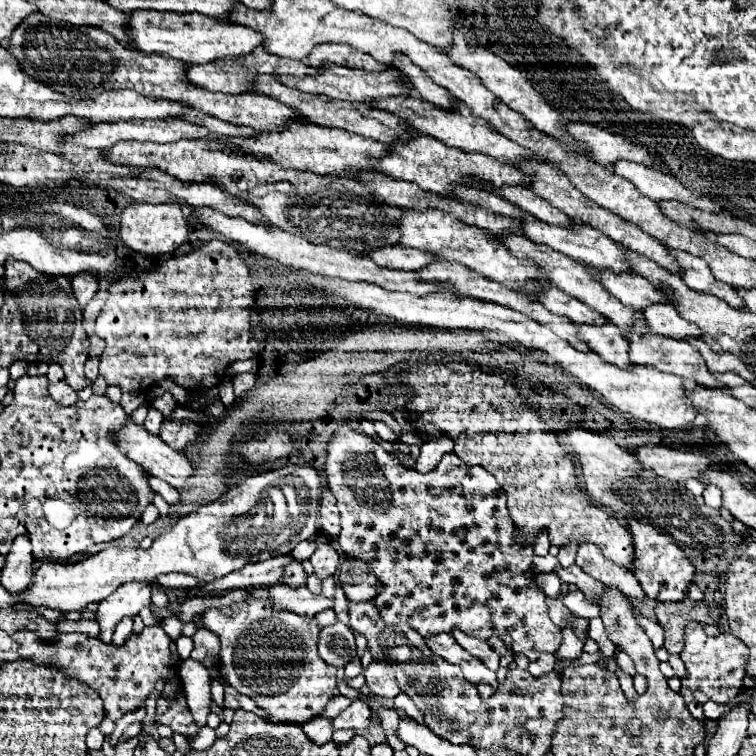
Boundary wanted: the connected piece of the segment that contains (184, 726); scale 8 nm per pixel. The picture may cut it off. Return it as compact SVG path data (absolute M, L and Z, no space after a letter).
M179 692L175 698L157 700L157 722L169 726L173 732L183 734L185 738L193 738L199 730L187 708L187 698L183 692Z

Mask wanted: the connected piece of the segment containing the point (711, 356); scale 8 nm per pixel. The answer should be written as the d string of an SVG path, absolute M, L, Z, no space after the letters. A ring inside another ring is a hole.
M703 344L699 350L701 350L701 354L703 354L705 362L707 362L707 368L709 368L713 374L715 374L715 372L735 372L737 366L743 364L741 358L737 358L737 356L733 356L733 354L727 354L727 352L717 354L717 352L713 352L711 348L707 348L707 344Z

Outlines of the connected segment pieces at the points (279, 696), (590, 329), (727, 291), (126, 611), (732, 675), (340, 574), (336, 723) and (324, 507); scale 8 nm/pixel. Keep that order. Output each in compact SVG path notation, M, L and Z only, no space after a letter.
M257 588L251 592L251 600L241 606L207 608L203 612L203 628L219 636L219 674L229 686L251 696L273 722L307 722L321 714L333 698L337 670L321 660L317 652L321 628L311 616L299 616L275 606L283 614L275 616L271 624L269 606L273 604L269 602L267 588Z
M577 326L583 338L589 342L589 346L609 364L615 364L621 369L628 368L632 364L629 360L629 340L625 334L613 326Z
M675 250L671 254L675 254L675 258L679 258L679 262L683 262L681 278L689 288L693 288L697 292L713 294L713 296L725 300L735 310L745 310L745 302L737 294L737 290L733 286L727 286L727 284L715 280L715 276L713 276L713 272L705 260L691 256L687 252L679 252L679 250Z
M127 582L99 604L97 622L101 624L101 640L111 642L113 630L123 616L137 616L141 608L151 604L151 582Z
M689 624L689 630L685 632L685 648L681 652L681 658L687 666L687 674L681 680L681 696L685 698L685 704L705 704L707 700L713 700L717 704L729 704L743 688L745 664L749 660L749 654L747 646L735 636L725 634L713 638L703 632L701 624Z
M343 558L337 570L337 578L351 602L373 600L381 590L381 582L373 574L371 566L357 558Z
M353 700L349 708L345 708L335 720L333 720L333 732L341 730L341 728L367 728L371 724L371 708L361 702L361 700Z
M325 486L321 492L321 506L319 506L319 516L321 516L321 524L323 530L331 536L339 534L339 510L335 504L335 496L331 494L331 490Z

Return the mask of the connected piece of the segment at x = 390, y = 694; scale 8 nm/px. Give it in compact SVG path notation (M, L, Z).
M373 658L369 668L363 672L365 684L371 690L373 696L383 696L383 698L395 698L399 694L399 686L395 680L395 672L391 666L387 666L385 658Z

